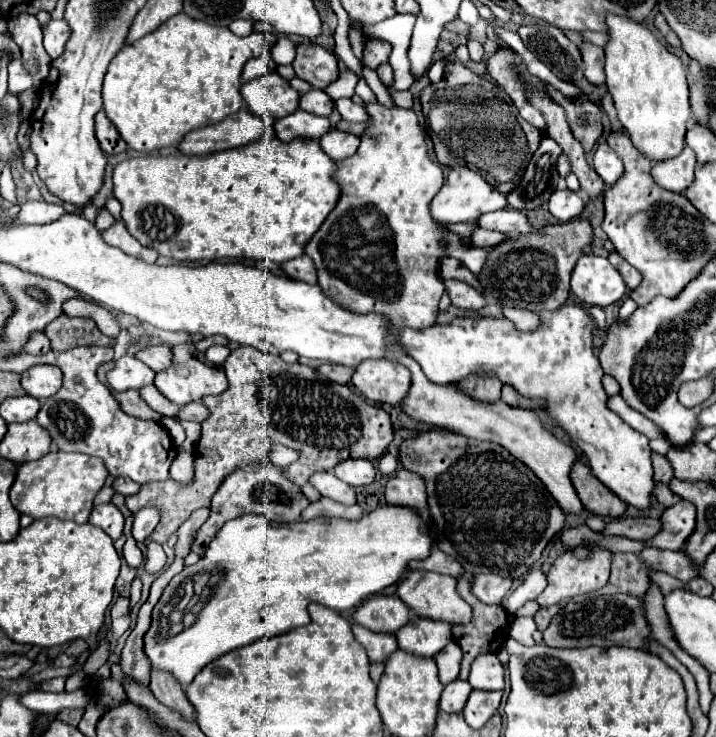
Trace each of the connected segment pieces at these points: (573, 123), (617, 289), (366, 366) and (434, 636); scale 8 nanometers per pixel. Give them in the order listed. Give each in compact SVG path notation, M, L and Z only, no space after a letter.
M553 90L553 100L567 110L567 122L569 122L571 134L581 142L585 152L591 152L603 132L601 108L583 96L567 100L557 90Z
M581 256L571 274L571 292L591 306L609 306L627 294L627 286L607 258Z
M365 360L357 366L351 382L369 402L395 406L405 398L411 386L411 374L395 360Z
M413 616L397 632L397 642L401 650L417 654L417 656L427 656L427 658L433 658L451 640L453 640L451 624L445 624L441 620L421 618L421 616Z

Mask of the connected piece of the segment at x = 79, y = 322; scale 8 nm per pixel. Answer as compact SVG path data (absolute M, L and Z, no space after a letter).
M61 314L45 326L45 336L51 340L51 350L69 350L77 346L111 346L115 341L103 335L91 318L69 318Z

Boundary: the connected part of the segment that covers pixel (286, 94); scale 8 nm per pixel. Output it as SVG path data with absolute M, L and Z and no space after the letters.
M269 72L265 76L259 76L259 78L243 84L241 86L241 96L247 102L251 112L255 112L259 116L269 114L275 120L283 118L283 116L289 116L289 114L293 114L299 108L299 94L297 94L297 90L293 90L291 84L285 78L281 78L277 72Z

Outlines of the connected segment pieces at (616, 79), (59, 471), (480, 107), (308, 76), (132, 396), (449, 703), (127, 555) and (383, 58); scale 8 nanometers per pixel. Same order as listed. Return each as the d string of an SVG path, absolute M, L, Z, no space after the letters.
M607 14L607 26L609 26L609 42L605 46L605 74L607 74L607 88L613 96L619 122L629 132L633 146L647 156L653 162L663 162L669 158L675 158L685 148L685 126L691 118L689 110L689 90L685 80L685 68L681 60L671 54L647 28L635 24L633 20Z
M55 450L35 462L25 462L17 468L15 482L11 486L11 502L21 514L27 514L35 520L53 516L85 524L94 506L94 498L103 488L107 474L107 468L95 456Z
M449 62L443 82L427 86L421 92L421 104L429 120L427 132L435 144L437 160L443 166L467 166L479 172L501 194L511 192L519 184L525 164L535 154L543 134L527 122L521 122L517 108L513 108L513 102L497 84L479 78L459 62Z
M305 40L297 46L297 58L293 60L295 74L309 82L313 88L325 88L339 78L337 58L323 46Z
M129 390L129 392L121 392L121 394L119 394L119 392L113 392L113 396L115 396L117 400L121 400L121 408L127 410L127 414L131 414L131 416L151 418L151 420L157 420L157 422L163 418L159 412L151 410L151 408L145 404L145 400L141 398L139 390Z
M453 680L445 686L443 694L441 694L441 700L439 700L439 708L443 712L461 712L463 706L465 706L465 700L469 698L471 694L471 686L463 680Z
M134 515L125 520L124 535L126 536L126 543L123 547L123 557L126 562L133 568L139 568L144 561L141 550L138 548L136 541L134 540L131 529L134 520Z
M367 40L363 54L365 54L363 64L369 68L377 68L379 64L387 62L387 58L391 54L391 44L385 40Z

